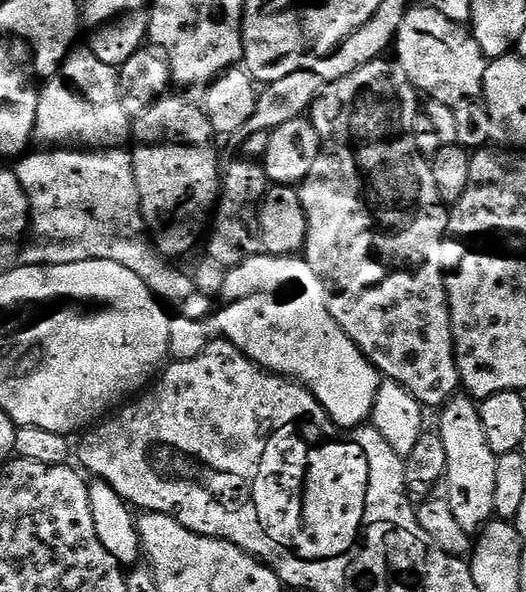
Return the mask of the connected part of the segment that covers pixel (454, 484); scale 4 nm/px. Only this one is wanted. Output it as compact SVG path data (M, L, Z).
M457 396L450 399L439 411L438 433L442 445L446 447L446 472L444 482L448 490L450 509L458 519L458 524L469 536L493 521L494 508L494 468L498 455L486 444L486 431L482 429L482 416L479 405L471 397Z

